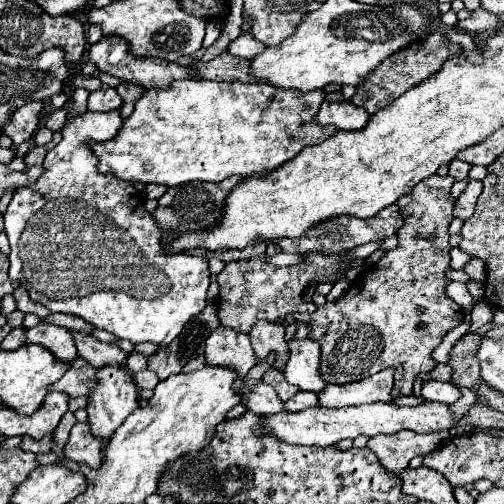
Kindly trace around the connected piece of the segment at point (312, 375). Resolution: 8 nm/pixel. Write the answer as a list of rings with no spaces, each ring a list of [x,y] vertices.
[[[292,338],[288,342],[290,348],[290,360],[286,364],[284,376],[290,384],[298,386],[300,390],[312,390],[320,392],[326,382],[320,376],[320,344],[314,340],[298,340]]]

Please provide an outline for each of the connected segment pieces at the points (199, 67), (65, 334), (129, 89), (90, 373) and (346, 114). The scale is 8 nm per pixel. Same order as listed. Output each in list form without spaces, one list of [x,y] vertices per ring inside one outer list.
[[[222,52],[218,58],[210,60],[210,62],[202,62],[196,60],[190,64],[192,70],[196,70],[196,74],[200,74],[200,78],[204,80],[216,80],[216,82],[252,82],[252,76],[248,74],[250,68],[250,60],[246,58],[238,58],[232,56],[228,52]]]
[[[40,322],[38,326],[30,328],[26,332],[26,342],[36,342],[48,348],[54,354],[54,358],[64,364],[72,364],[78,358],[76,346],[72,342],[72,334],[66,328],[60,328],[48,322]]]
[[[124,82],[124,84],[120,84],[116,90],[118,90],[118,94],[122,96],[123,100],[122,118],[128,118],[128,114],[132,112],[136,100],[140,98],[140,94],[144,94],[144,88],[132,82]]]
[[[78,358],[74,366],[48,390],[66,392],[70,394],[70,398],[76,398],[76,396],[86,396],[94,386],[96,386],[96,368]]]
[[[322,102],[318,122],[322,126],[334,124],[338,130],[362,130],[368,122],[368,112],[360,110],[352,102]]]

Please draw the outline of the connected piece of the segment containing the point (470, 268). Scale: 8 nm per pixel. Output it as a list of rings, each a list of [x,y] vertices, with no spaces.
[[[472,258],[472,260],[466,264],[464,272],[470,276],[470,280],[484,282],[484,278],[486,278],[486,266],[484,266],[484,262],[480,262],[478,258]]]

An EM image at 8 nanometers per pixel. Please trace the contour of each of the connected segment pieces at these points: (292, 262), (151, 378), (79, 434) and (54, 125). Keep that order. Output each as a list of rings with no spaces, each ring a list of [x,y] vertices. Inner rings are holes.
[[[280,252],[278,256],[272,256],[270,262],[274,266],[296,266],[296,264],[302,264],[304,262],[304,256],[290,256],[290,254]]]
[[[144,370],[144,372],[134,374],[134,380],[136,380],[138,388],[156,388],[156,384],[160,382],[152,370]]]
[[[76,422],[64,446],[64,456],[76,462],[86,462],[92,468],[98,468],[102,462],[102,448],[104,440],[92,436],[90,426],[86,422]]]
[[[60,108],[60,110],[54,110],[48,118],[46,118],[46,126],[50,128],[50,130],[60,130],[62,126],[64,126],[64,122],[66,122],[66,110],[64,108]]]

